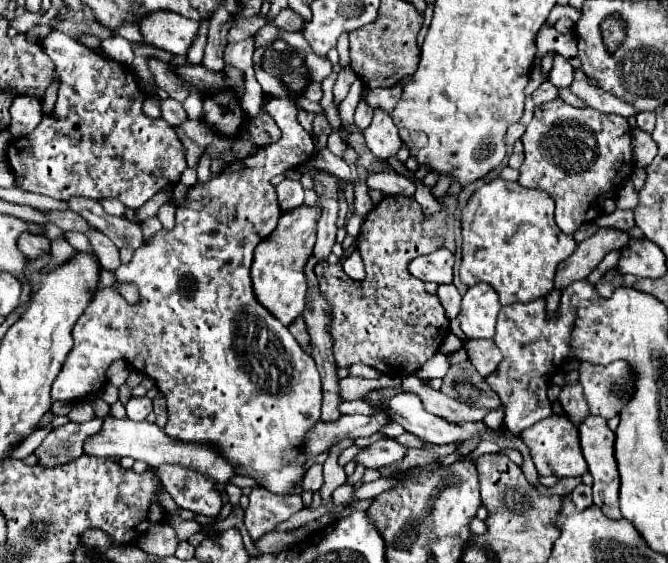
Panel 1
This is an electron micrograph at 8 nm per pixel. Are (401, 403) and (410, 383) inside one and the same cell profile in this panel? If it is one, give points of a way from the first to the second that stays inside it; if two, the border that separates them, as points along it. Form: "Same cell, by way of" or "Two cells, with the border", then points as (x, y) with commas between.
Two cells, with the border (404, 391), (417, 394), (424, 408), (430, 414), (435, 414), (447, 420), (447, 423), (463, 424), (481, 421)

